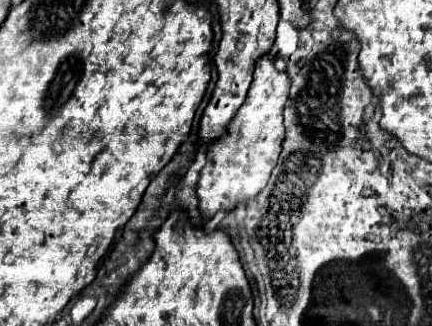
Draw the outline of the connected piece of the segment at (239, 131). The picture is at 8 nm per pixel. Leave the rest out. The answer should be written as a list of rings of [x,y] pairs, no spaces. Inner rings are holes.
[[[263,55],[253,73],[253,83],[249,87],[247,99],[237,111],[233,123],[223,139],[215,141],[207,151],[207,163],[201,169],[197,183],[199,213],[201,219],[211,219],[217,211],[233,211],[237,205],[247,203],[257,197],[257,193],[267,185],[273,167],[277,165],[281,143],[285,137],[283,127],[283,107],[289,97],[289,77],[273,65],[271,55]]]

